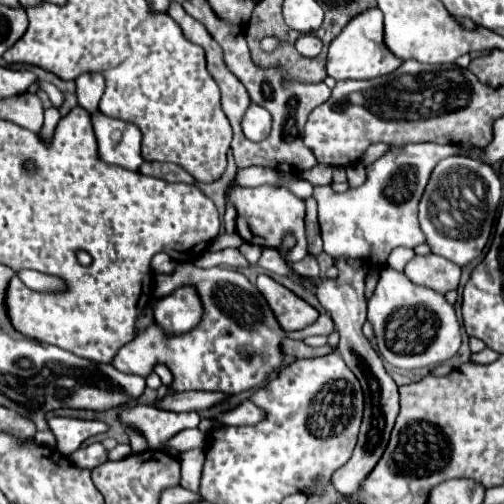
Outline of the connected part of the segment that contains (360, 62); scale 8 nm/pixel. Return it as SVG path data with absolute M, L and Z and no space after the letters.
M369 9L347 23L337 39L331 41L327 53L327 75L335 81L343 79L373 79L395 71L403 61L395 57L383 41L383 13L379 9Z

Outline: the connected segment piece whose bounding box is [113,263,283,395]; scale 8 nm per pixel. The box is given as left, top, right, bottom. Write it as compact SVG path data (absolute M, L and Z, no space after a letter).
M177 263L175 271L169 275L155 275L153 279L153 294L166 296L179 289L179 287L195 287L201 305L203 305L203 317L199 325L195 325L191 331L181 335L167 335L157 323L151 323L145 327L131 343L127 343L115 357L113 365L123 373L135 374L146 377L146 370L154 367L154 361L163 363L173 373L173 391L199 391L201 387L216 387L216 391L227 394L238 394L257 388L257 385L265 383L267 377L281 367L281 339L283 329L275 321L275 315L271 313L265 297L257 291L253 283L247 281L245 275L231 269L211 267L211 269L199 269L193 263Z

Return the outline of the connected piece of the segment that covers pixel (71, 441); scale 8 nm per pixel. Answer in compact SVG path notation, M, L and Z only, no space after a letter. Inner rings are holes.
M51 417L47 419L51 431L57 437L57 447L63 455L69 455L79 449L79 445L91 435L105 433L107 425L101 421L83 421L75 417Z

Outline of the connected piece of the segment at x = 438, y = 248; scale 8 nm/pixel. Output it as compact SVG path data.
M461 155L441 159L419 203L419 223L431 251L461 267L481 255L489 241L501 195L503 185L491 165Z

